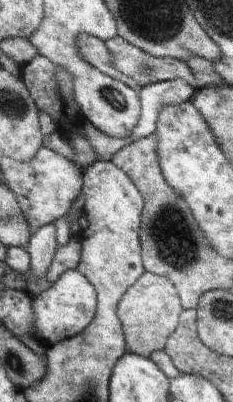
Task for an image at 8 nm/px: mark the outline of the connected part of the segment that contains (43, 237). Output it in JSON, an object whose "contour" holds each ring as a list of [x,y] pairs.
{"contour":[[[54,223],[38,228],[31,235],[25,250],[31,263],[31,271],[36,277],[45,277],[57,250],[56,232]]]}

